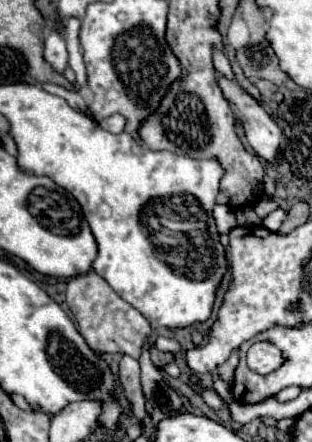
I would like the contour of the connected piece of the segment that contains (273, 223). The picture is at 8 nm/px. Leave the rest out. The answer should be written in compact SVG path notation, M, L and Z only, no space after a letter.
M277 208L277 210L273 210L273 214L269 214L267 218L265 218L265 228L269 230L269 232L277 232L279 228L281 228L281 224L283 224L283 220L287 218L287 212L283 210L283 208Z

